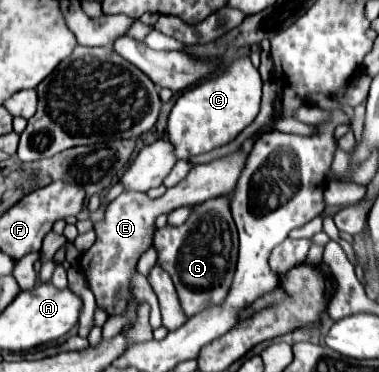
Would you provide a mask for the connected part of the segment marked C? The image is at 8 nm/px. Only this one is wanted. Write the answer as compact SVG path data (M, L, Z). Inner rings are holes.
M237 57L219 73L209 75L195 87L183 91L169 115L167 137L177 159L189 159L233 141L259 113L261 75L249 57Z

